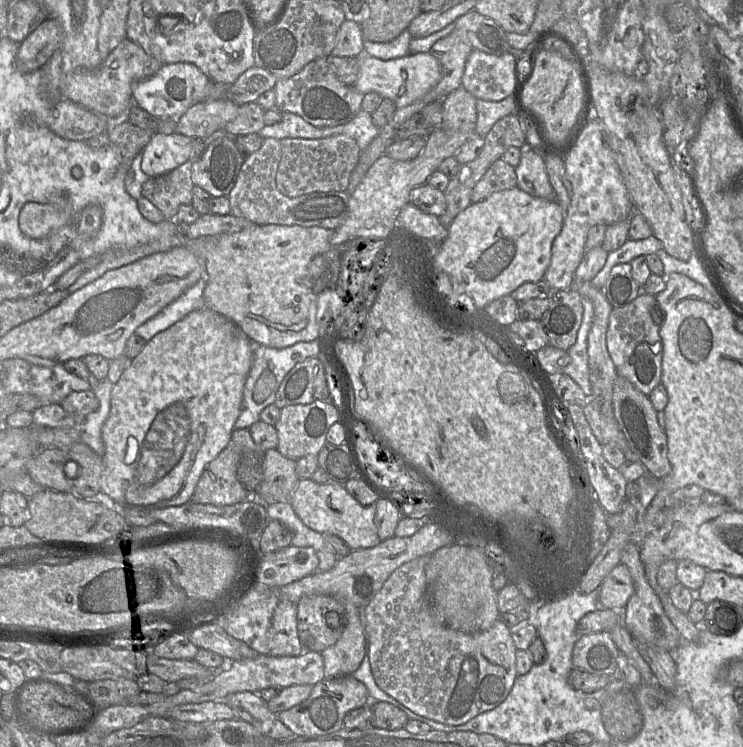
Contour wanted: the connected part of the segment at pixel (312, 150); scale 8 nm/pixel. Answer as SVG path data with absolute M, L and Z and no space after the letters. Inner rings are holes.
M347 135L321 139L285 138L280 141L281 159L276 172L277 189L295 198L313 192L348 191L350 177L361 155L356 141Z

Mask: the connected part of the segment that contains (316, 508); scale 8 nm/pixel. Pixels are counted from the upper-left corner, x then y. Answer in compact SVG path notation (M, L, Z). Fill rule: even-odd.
M300 479L290 504L307 527L321 534L330 533L338 536L351 551L372 548L381 542L375 525L375 506L361 505L348 493L344 485L318 484L312 479Z

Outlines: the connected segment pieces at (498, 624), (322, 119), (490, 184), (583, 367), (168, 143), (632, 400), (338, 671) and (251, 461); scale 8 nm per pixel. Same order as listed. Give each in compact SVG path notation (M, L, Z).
M420 556L398 567L365 606L370 665L379 688L416 714L446 725L461 725L507 698L518 676L517 648L500 617L491 628L472 634L451 629L436 619L427 597L425 567L429 557Z
M319 58L308 63L295 75L279 78L274 87L276 109L294 113L317 128L334 127L348 123L362 109L364 94L354 86L338 80L331 70L328 58Z
M497 159L488 168L471 192L471 203L477 203L491 194L517 187L515 168L502 159Z
M582 297L584 308L581 326L578 330L577 339L567 352L571 362L563 368L563 374L570 376L582 389L586 397L591 397L592 387L589 380L588 367L588 333L594 318L594 307L588 298Z
M154 134L142 152L142 171L157 177L190 160L193 139L181 134Z
M618 376L613 387L613 411L615 420L631 451L638 456L648 473L658 480L665 478L672 470L667 457L667 436L665 429L660 428L657 411L648 396L638 390L630 381Z
M345 598L338 599L347 614L347 626L338 641L321 652L325 679L351 676L365 656L364 630L360 621L359 607Z
M249 428L234 429L230 440L239 454L237 478L250 495L256 495L263 480L263 451L252 439Z

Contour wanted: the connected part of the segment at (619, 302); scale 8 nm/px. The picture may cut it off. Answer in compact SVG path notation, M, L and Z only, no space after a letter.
M630 263L615 265L603 290L613 308L619 308L633 301L641 293L641 287L632 277Z

